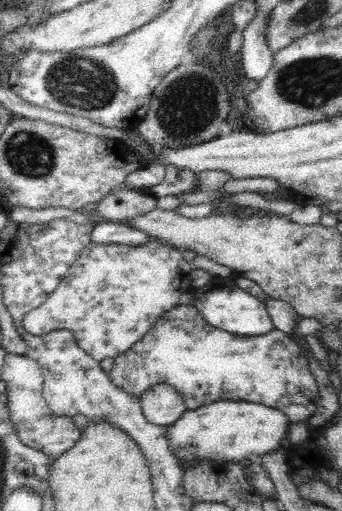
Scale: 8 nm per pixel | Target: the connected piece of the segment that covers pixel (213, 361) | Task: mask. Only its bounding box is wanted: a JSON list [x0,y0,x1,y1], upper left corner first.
[108,302,319,424]

